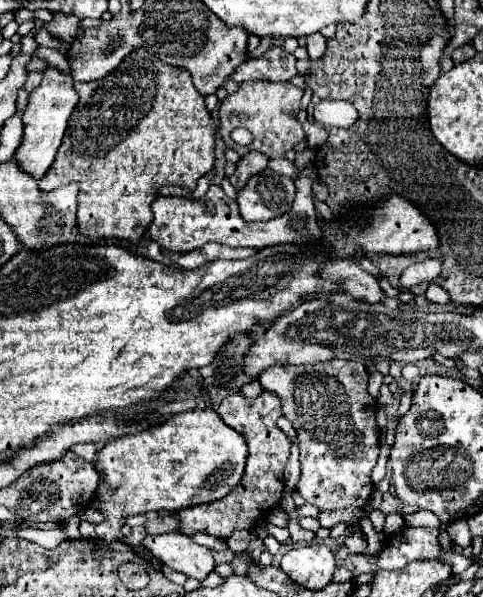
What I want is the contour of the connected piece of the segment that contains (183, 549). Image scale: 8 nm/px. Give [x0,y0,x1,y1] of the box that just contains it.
[142,533,216,581]

